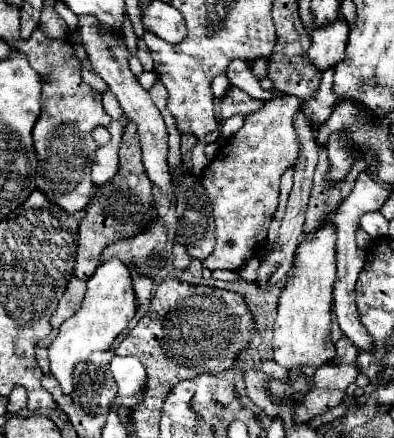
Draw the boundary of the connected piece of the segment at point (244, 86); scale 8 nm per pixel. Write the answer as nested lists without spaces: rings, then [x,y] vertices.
[[[234,59],[228,69],[226,69],[226,77],[230,79],[232,85],[236,85],[238,89],[246,91],[252,99],[260,99],[260,101],[270,101],[272,97],[280,95],[280,91],[272,89],[272,91],[264,91],[260,87],[260,81],[252,75],[250,67],[242,61],[242,59]]]

